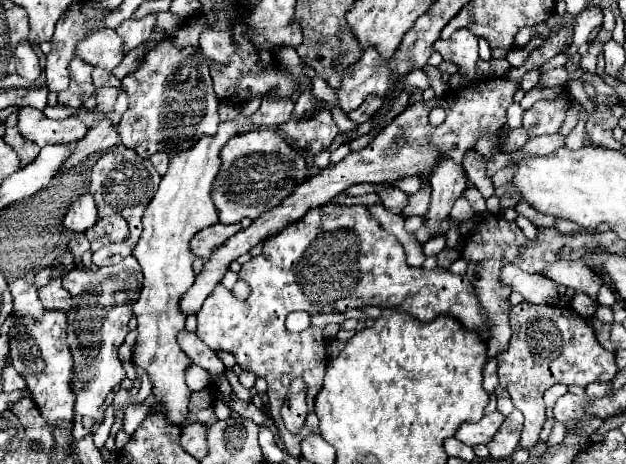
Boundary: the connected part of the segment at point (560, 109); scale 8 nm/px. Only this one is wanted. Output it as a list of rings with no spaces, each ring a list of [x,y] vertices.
[[[569,91],[561,93],[555,101],[537,101],[531,109],[523,113],[523,127],[529,133],[529,137],[557,133],[569,107]]]

